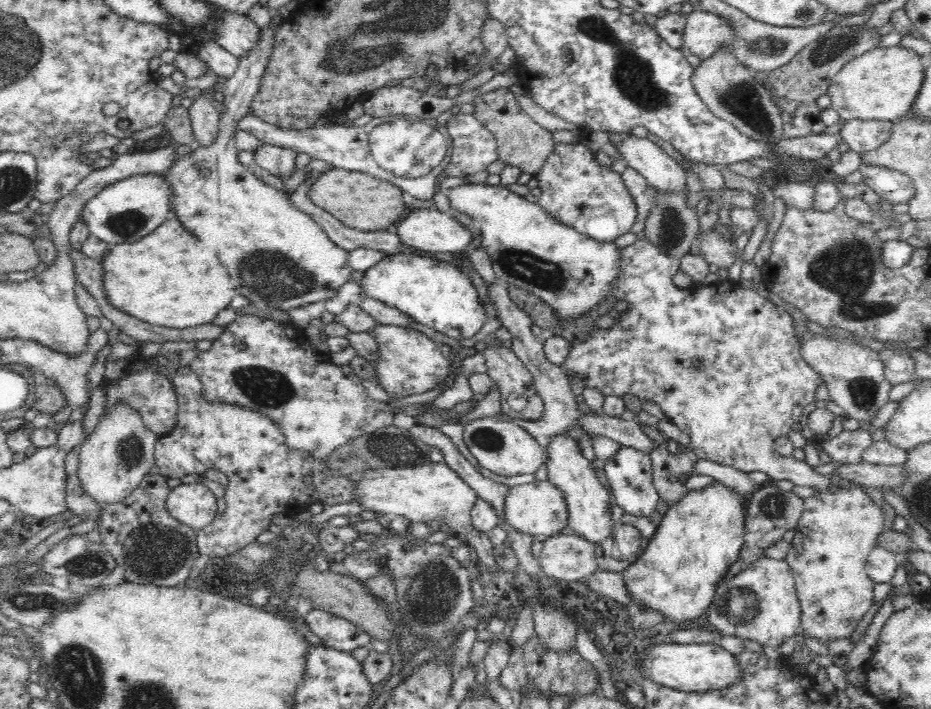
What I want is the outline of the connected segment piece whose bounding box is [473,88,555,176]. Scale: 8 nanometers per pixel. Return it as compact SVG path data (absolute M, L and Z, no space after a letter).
M501 88L474 98L473 115L480 121L497 140L499 159L506 165L517 166L526 174L537 176L542 171L546 158L554 152L554 140L551 132L525 113L514 93L508 88Z

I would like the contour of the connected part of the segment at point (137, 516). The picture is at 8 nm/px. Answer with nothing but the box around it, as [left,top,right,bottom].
[96,473,199,587]

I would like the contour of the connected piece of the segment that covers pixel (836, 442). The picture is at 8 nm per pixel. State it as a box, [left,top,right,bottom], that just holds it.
[823,428,873,465]

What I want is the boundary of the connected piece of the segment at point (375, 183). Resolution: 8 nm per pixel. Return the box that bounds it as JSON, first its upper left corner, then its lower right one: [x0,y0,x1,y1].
[308,168,410,232]

